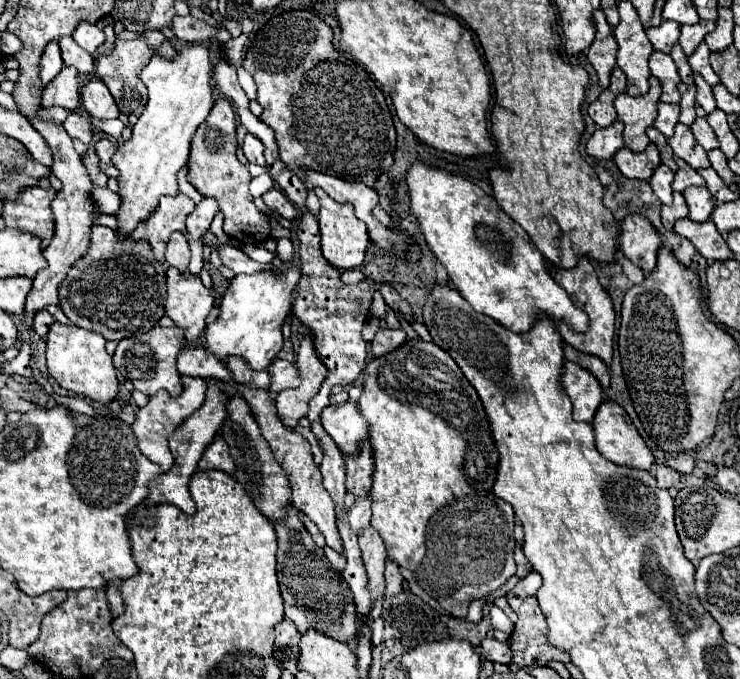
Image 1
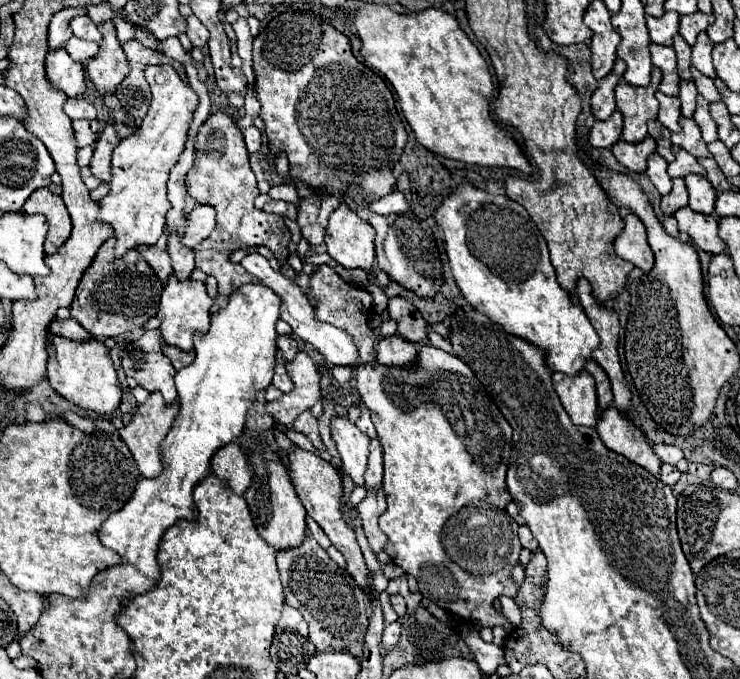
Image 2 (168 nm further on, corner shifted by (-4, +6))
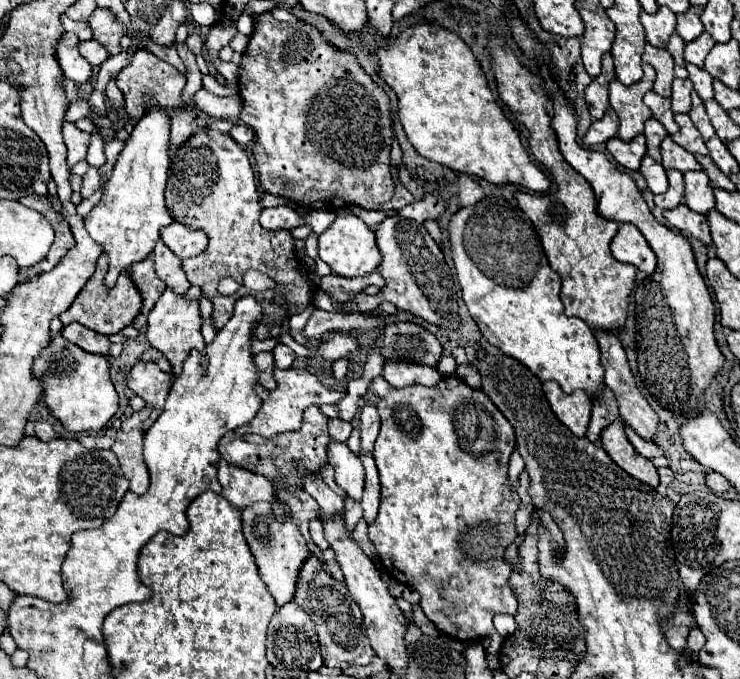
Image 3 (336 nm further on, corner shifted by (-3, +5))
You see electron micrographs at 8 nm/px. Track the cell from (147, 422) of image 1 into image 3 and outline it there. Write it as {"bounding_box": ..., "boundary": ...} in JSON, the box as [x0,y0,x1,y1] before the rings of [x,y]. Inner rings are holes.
{"bounding_box":[112,405,152,493],"boundary":[[[146,405],[142,411],[132,413],[118,429],[112,451],[116,453],[124,475],[130,479],[130,491],[146,493],[150,485],[150,473],[142,457],[144,449],[144,421],[150,417],[152,407]]]}

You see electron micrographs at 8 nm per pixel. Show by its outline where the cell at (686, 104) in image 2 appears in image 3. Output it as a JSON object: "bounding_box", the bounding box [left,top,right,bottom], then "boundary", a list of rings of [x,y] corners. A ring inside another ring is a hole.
{"bounding_box":[672,79,692,113],"boundary":[[[674,79],[674,83],[672,83],[672,109],[674,109],[674,113],[688,113],[690,111],[690,93],[692,93],[692,81],[690,79],[686,79],[686,81],[682,81],[682,79]]]}

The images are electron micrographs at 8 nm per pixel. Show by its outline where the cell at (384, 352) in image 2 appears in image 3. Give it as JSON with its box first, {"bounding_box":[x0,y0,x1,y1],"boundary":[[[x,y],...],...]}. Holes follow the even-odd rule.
{"bounding_box":[382,361,442,387],"boundary":[[[388,361],[388,363],[384,363],[382,377],[392,387],[408,387],[408,385],[416,385],[416,383],[432,387],[442,379],[438,369],[432,369],[430,365],[412,365],[412,361]]]}

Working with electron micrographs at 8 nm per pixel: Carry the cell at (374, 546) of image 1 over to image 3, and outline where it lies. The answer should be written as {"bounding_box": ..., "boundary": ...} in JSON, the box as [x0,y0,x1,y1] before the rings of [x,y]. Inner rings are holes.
{"bounding_box":[360,455,380,525],"boundary":[[[362,455],[360,457],[366,469],[366,485],[364,485],[364,497],[362,497],[362,509],[364,509],[364,519],[368,525],[372,525],[372,521],[376,521],[376,513],[380,507],[380,479],[378,479],[378,469],[374,465],[374,457]]]}

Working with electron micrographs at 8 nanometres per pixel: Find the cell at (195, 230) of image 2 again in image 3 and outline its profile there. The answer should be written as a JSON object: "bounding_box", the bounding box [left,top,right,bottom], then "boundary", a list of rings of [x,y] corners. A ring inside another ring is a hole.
{"bounding_box":[160,221,208,259],"boundary":[[[172,221],[168,227],[160,231],[160,235],[162,235],[162,241],[180,259],[188,259],[202,253],[202,249],[206,249],[206,243],[208,243],[206,233],[200,233],[200,229],[192,229],[180,221]]]}

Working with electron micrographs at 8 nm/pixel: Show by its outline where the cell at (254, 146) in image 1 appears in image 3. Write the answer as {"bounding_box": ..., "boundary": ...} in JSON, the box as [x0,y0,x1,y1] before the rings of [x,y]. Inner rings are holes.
{"bounding_box":[230,123,254,145],"boundary":[[[238,123],[238,125],[234,125],[234,127],[232,127],[230,137],[234,137],[240,145],[248,145],[250,141],[254,141],[254,131],[252,131],[250,127],[246,127],[246,125]]]}

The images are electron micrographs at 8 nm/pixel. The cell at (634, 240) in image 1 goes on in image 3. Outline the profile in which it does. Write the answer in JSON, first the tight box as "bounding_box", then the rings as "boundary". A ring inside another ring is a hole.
{"bounding_box":[612,223,656,275],"boundary":[[[622,223],[616,237],[612,239],[612,255],[622,261],[630,263],[646,275],[652,275],[656,269],[656,255],[646,243],[644,235],[632,223]]]}

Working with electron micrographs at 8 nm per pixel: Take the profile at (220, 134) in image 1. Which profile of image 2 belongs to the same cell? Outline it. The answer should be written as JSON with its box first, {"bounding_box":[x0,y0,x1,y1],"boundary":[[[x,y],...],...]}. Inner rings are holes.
{"bounding_box":[185,112,289,300],"boundary":[[[225,112],[211,114],[203,126],[199,128],[195,140],[195,162],[187,172],[185,180],[189,196],[197,200],[197,204],[209,204],[217,212],[217,226],[211,236],[193,248],[195,252],[195,268],[205,272],[207,276],[215,276],[219,284],[219,296],[229,300],[231,292],[247,282],[259,282],[253,274],[249,274],[241,264],[233,264],[229,260],[231,252],[247,250],[257,246],[267,246],[279,264],[285,264],[289,258],[289,230],[279,216],[269,216],[263,210],[255,208],[255,198],[259,196],[255,174],[249,166],[249,154],[241,136],[241,130],[235,126],[233,118]]]}

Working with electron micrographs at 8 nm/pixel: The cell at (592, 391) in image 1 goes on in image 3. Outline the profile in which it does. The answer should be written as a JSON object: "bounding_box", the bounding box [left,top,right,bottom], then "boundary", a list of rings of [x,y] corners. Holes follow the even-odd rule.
{"bounding_box":[544,381,590,437],"boundary":[[[556,381],[544,383],[544,393],[548,397],[548,403],[556,417],[578,437],[586,435],[588,423],[590,423],[590,397],[584,391],[576,393],[564,393]]]}

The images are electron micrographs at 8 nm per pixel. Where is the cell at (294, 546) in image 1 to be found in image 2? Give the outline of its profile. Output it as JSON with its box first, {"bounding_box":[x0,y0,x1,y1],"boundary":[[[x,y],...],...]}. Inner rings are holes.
{"bounding_box":[277,538,367,658],"boundary":[[[311,538],[303,540],[299,548],[289,552],[277,552],[277,568],[283,584],[285,602],[297,608],[309,624],[309,638],[319,652],[345,650],[359,658],[363,654],[363,642],[367,634],[367,596],[357,582],[327,556],[327,552]]]}

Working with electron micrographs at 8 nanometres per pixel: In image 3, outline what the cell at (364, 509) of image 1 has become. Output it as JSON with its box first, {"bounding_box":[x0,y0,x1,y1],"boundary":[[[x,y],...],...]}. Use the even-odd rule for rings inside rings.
{"bounding_box":[360,405,380,453],"boundary":[[[364,405],[360,411],[360,453],[372,453],[378,437],[380,417],[374,405]]]}

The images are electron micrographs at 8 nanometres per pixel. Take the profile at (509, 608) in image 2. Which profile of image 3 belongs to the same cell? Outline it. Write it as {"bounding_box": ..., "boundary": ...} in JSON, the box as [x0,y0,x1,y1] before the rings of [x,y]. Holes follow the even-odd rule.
{"bounding_box":[494,613,516,637],"boundary":[[[500,613],[494,617],[494,627],[496,631],[502,635],[502,637],[508,637],[516,631],[516,621],[512,615],[506,615],[506,613]]]}

